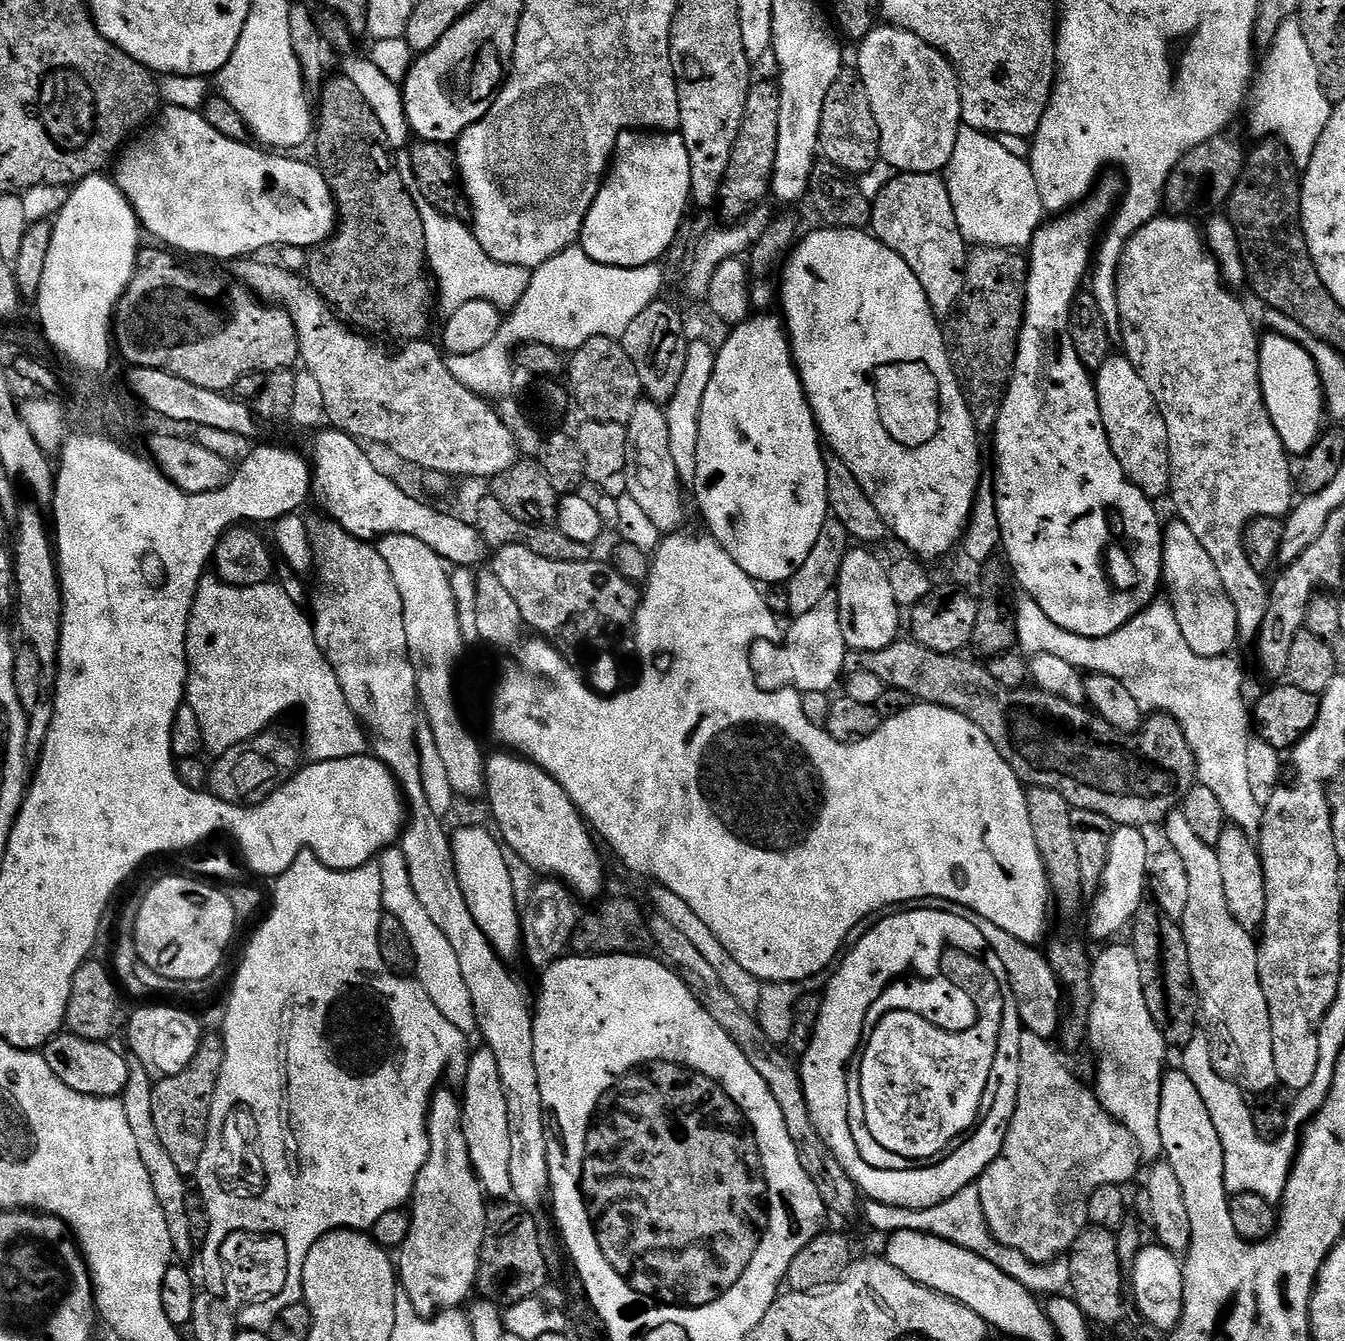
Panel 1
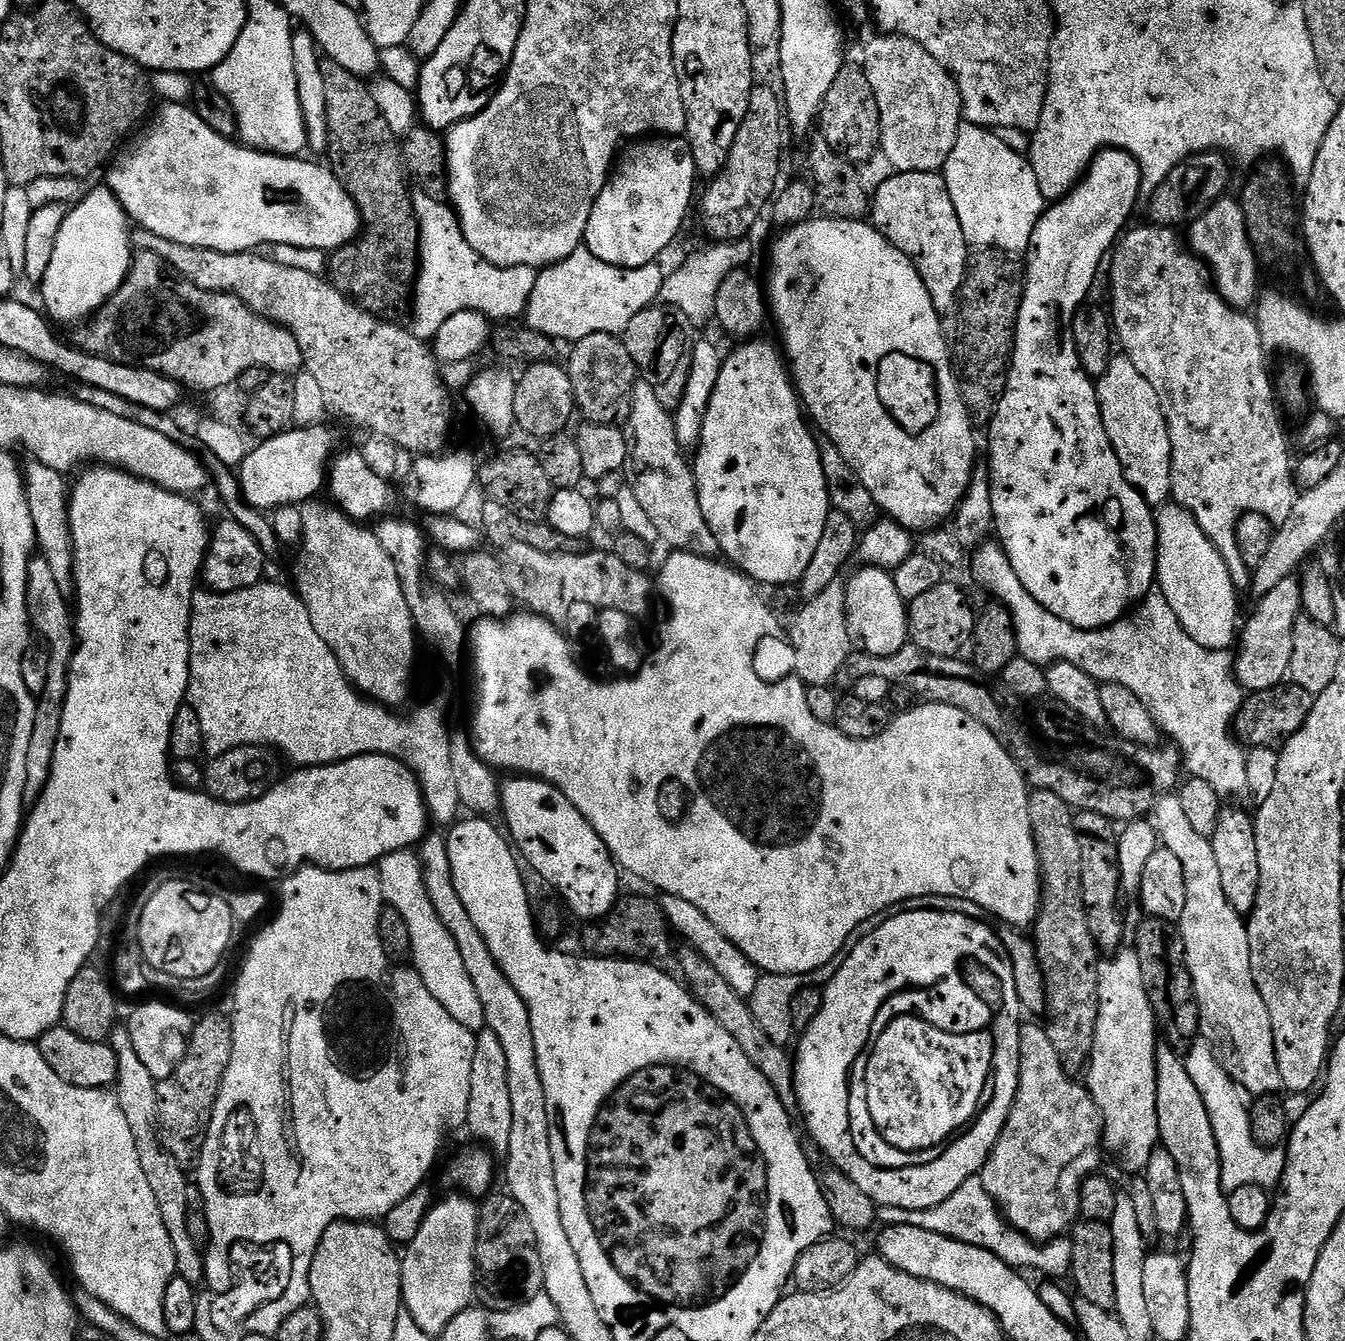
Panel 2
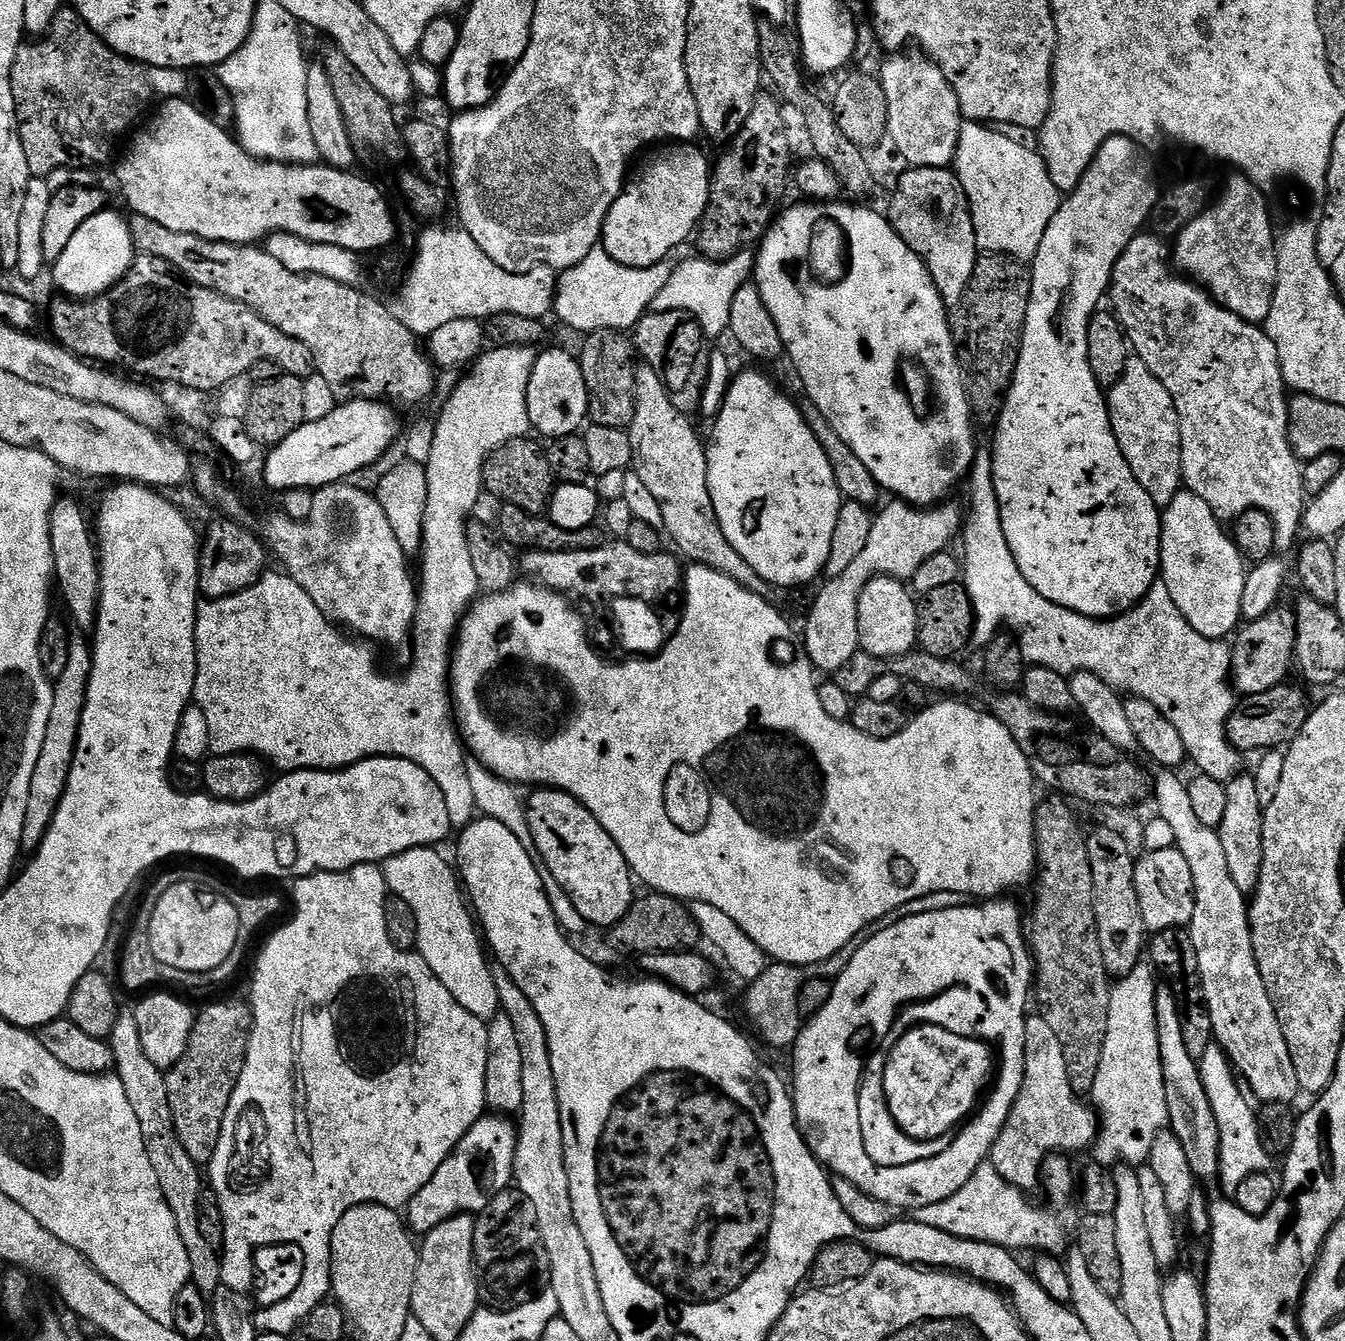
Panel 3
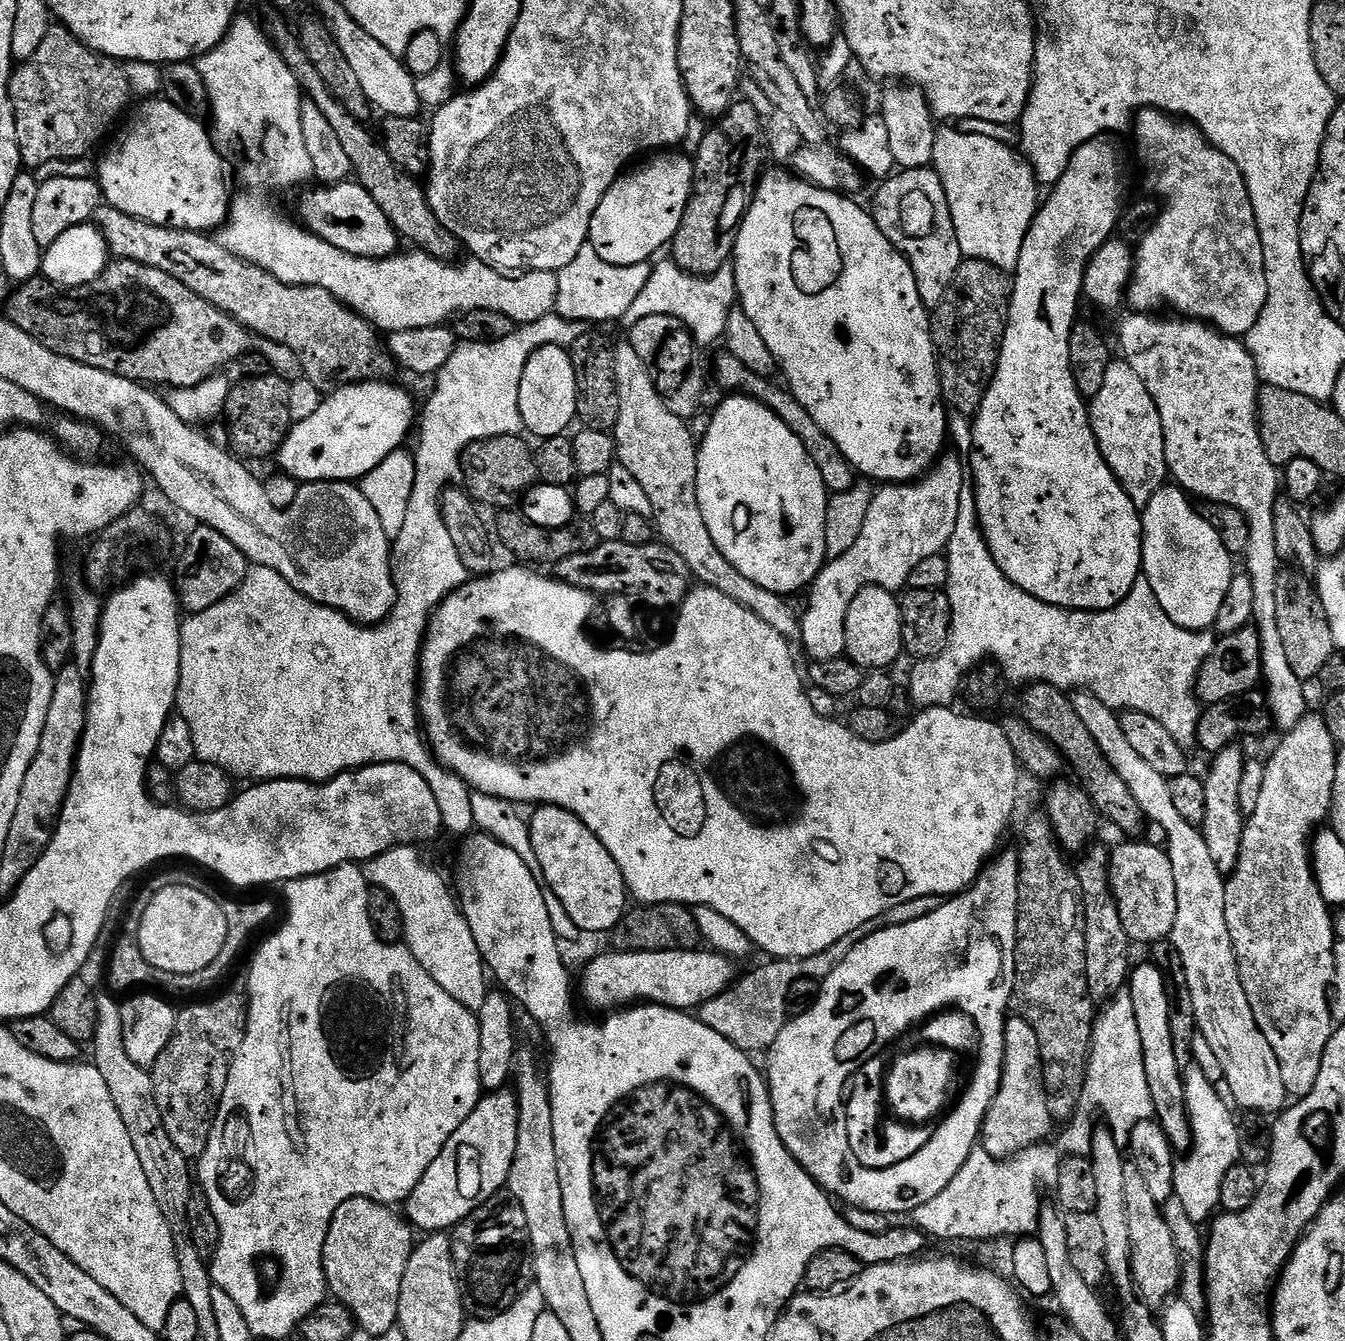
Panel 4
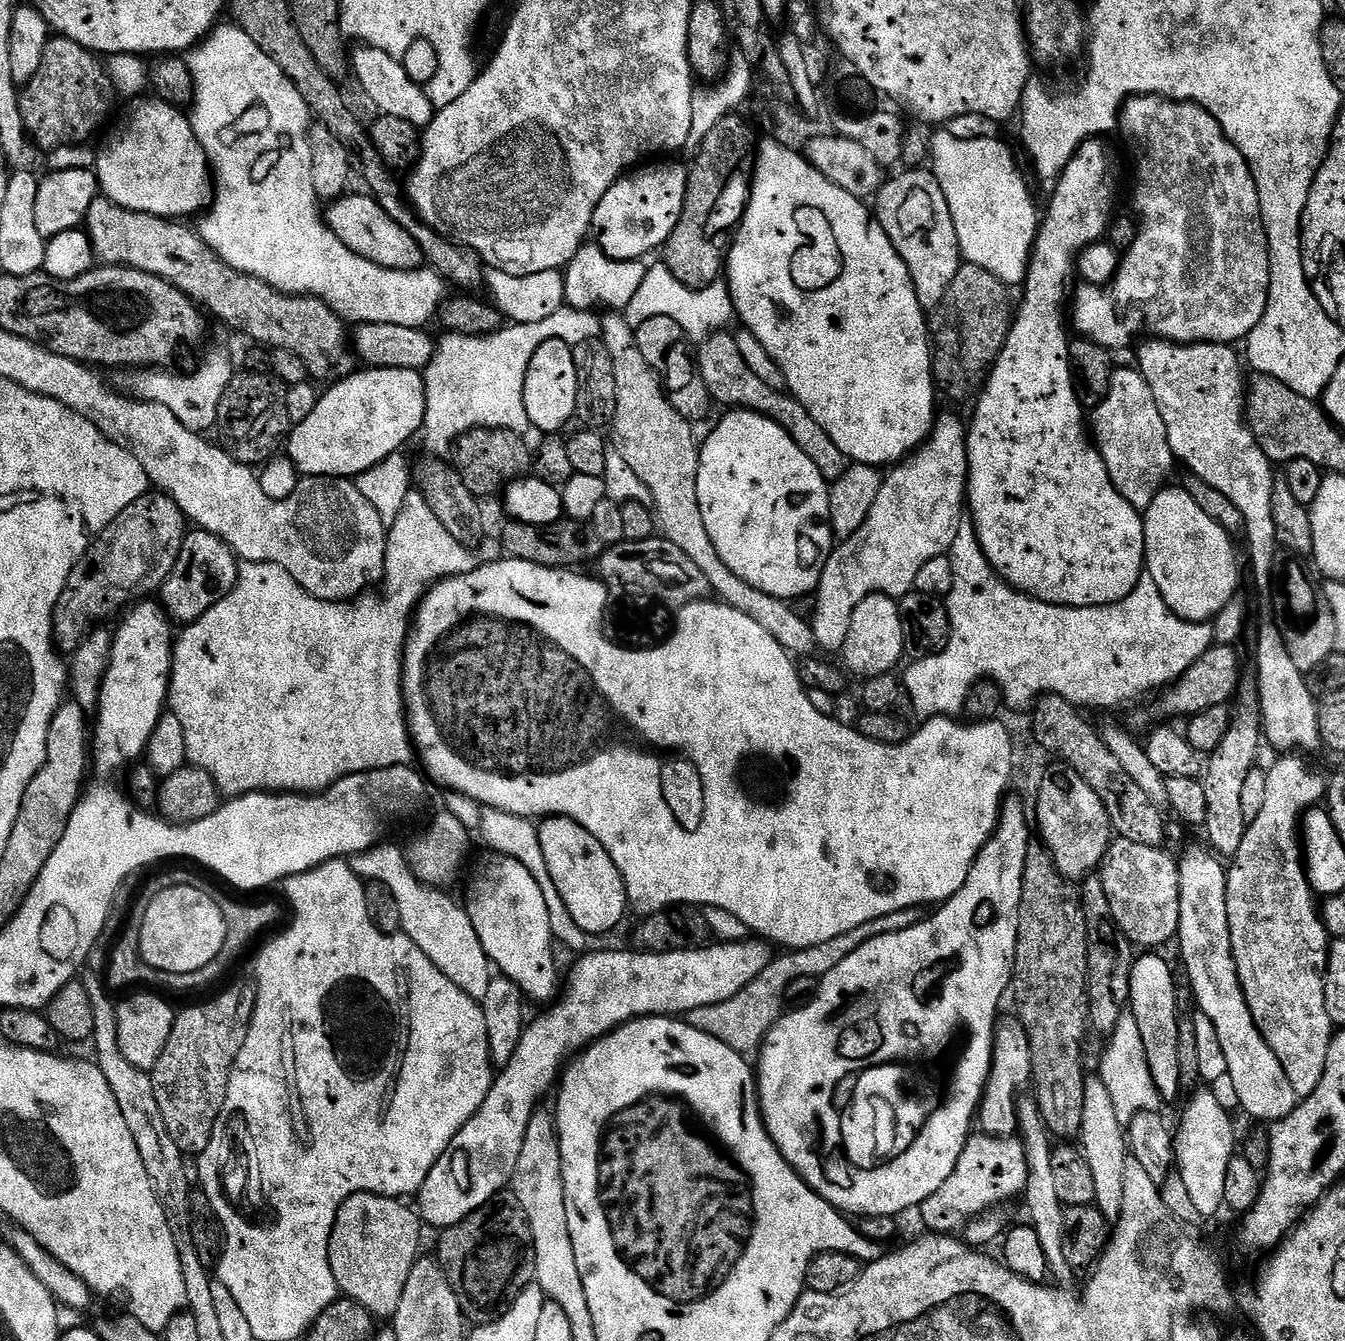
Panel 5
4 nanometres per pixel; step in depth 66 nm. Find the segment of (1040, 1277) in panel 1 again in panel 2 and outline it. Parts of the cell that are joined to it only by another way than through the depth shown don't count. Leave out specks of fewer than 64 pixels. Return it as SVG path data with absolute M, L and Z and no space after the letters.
M978 1176L968 1179L946 1202L922 1211L903 1210L901 1207L879 1207L878 1220L881 1225L919 1226L936 1234L952 1237L967 1245L982 1246L1002 1258L1008 1265L1018 1269L1032 1268L1048 1274L1050 1278L1064 1278L1071 1273L1073 1262L1073 1242L1071 1237L1056 1237L1038 1245L1012 1227L1003 1217L996 1201L984 1188Z

